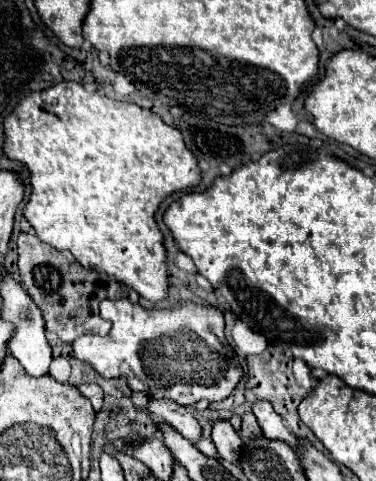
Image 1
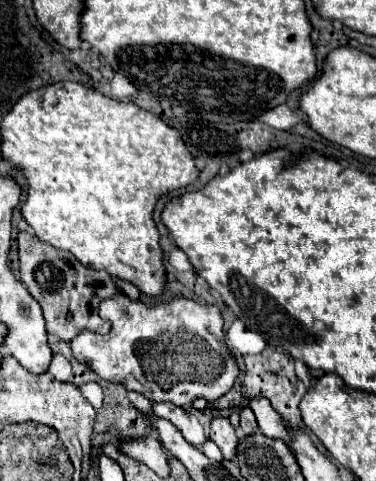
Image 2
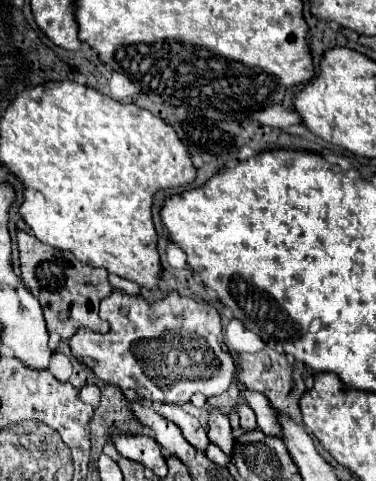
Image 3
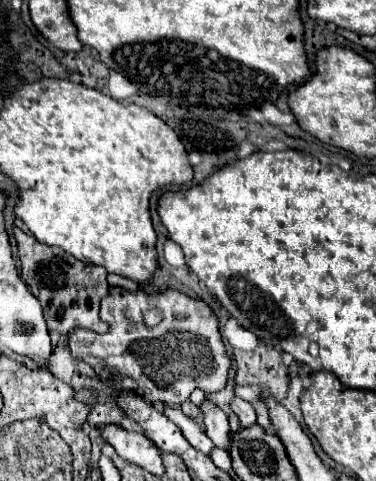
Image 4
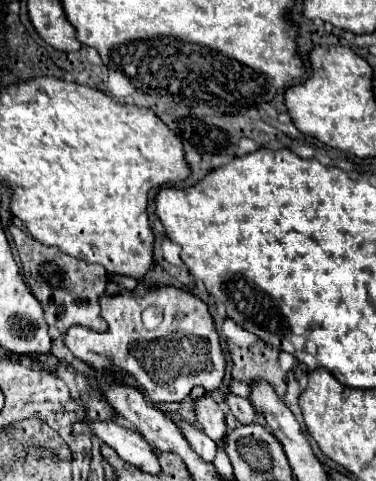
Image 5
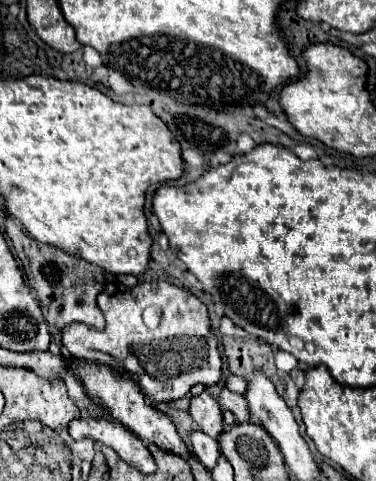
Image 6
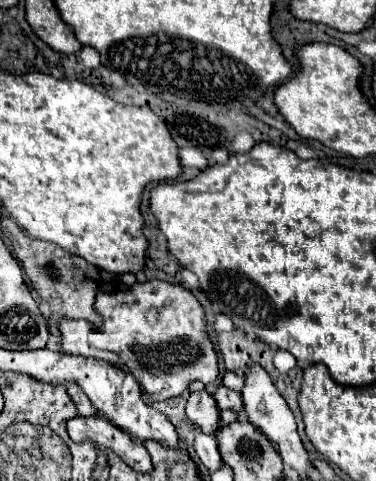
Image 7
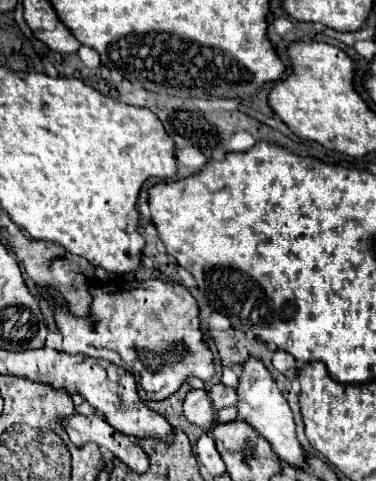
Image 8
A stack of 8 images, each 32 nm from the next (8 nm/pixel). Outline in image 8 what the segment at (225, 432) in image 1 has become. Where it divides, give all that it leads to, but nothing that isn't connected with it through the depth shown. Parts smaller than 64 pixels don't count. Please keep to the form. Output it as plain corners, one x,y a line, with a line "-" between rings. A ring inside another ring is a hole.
188,390
184,398
184,416
188,418
188,422
198,424
208,434
208,428
212,428
214,424
214,412
206,390

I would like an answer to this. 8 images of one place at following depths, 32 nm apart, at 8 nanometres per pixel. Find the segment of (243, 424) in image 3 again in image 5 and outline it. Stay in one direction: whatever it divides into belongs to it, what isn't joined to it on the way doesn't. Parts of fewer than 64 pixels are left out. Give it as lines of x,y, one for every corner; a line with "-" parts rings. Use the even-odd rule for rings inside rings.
228,392
224,396
224,404
232,410
232,414
238,418
240,424
250,424
254,420
254,412
252,412
252,404
248,404
246,398
236,396
232,392

